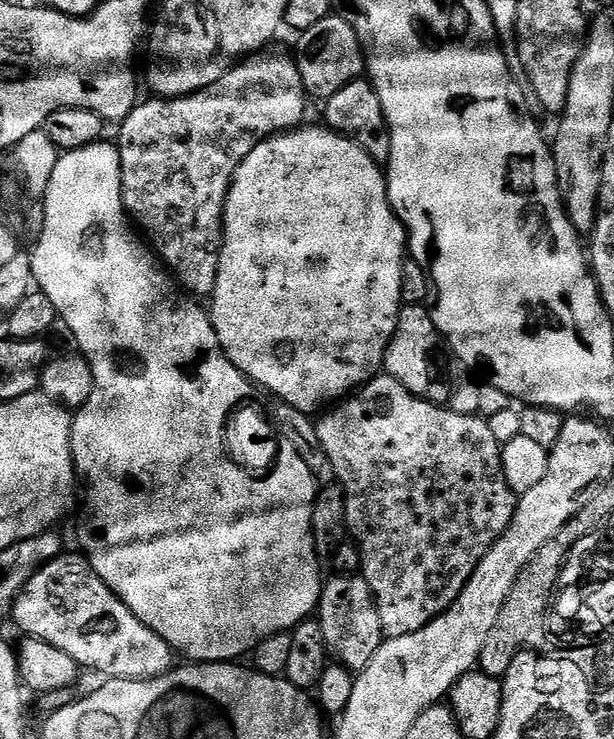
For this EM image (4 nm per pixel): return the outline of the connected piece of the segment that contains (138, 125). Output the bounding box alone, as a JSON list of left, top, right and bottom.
[115,50,310,298]

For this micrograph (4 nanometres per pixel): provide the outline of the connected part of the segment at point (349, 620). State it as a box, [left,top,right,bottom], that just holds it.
[318,574,386,674]

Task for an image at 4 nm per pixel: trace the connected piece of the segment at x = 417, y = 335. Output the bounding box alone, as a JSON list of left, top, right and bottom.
[383,304,454,405]

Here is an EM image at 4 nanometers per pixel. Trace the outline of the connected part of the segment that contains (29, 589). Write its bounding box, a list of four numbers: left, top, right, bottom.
[11,554,174,680]

